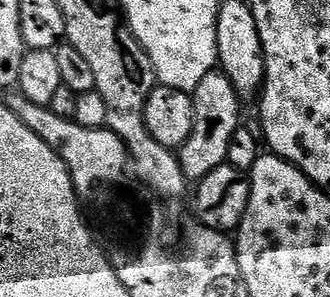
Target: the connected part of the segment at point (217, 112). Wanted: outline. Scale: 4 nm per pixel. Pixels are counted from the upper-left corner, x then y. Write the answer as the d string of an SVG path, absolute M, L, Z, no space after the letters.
M219 69L211 70L202 76L202 84L191 91L194 104L194 128L186 140L186 144L179 147L178 157L184 177L189 180L199 180L214 172L214 168L225 165L230 152L230 136L241 129L240 105L242 99L236 93L234 84Z

